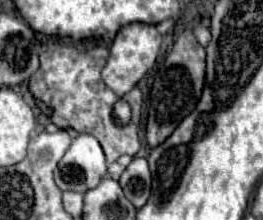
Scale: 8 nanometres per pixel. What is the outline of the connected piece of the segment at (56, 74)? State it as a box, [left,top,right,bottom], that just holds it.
[29,44,143,164]

